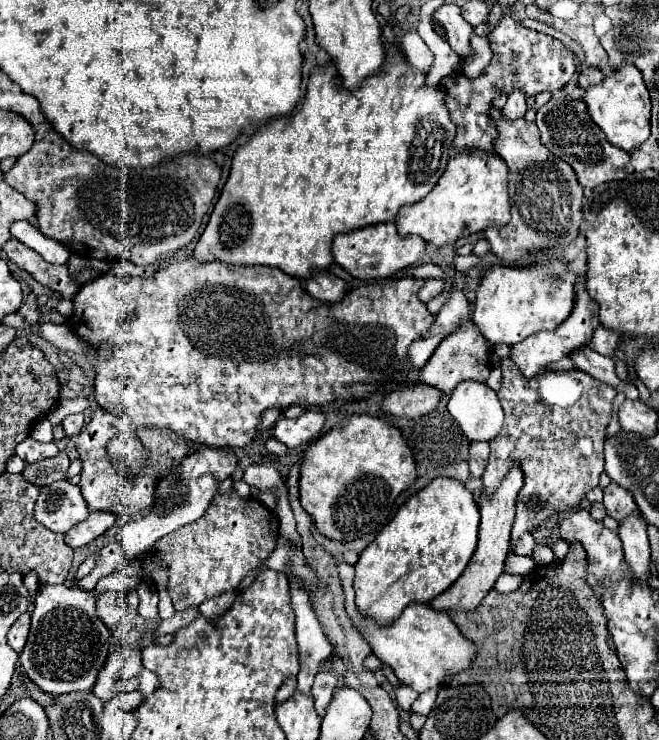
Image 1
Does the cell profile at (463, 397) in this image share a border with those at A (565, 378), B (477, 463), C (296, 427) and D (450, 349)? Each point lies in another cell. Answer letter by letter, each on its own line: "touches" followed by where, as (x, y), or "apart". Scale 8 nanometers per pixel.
A: touches (503, 417)
B: touches (480, 441)
C: apart
D: touches (467, 380)

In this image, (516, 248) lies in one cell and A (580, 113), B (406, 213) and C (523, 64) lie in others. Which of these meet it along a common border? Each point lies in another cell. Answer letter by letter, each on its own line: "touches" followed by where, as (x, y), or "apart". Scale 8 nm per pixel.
A: touches (559, 156)
B: touches (507, 193)
C: touches (495, 136)

